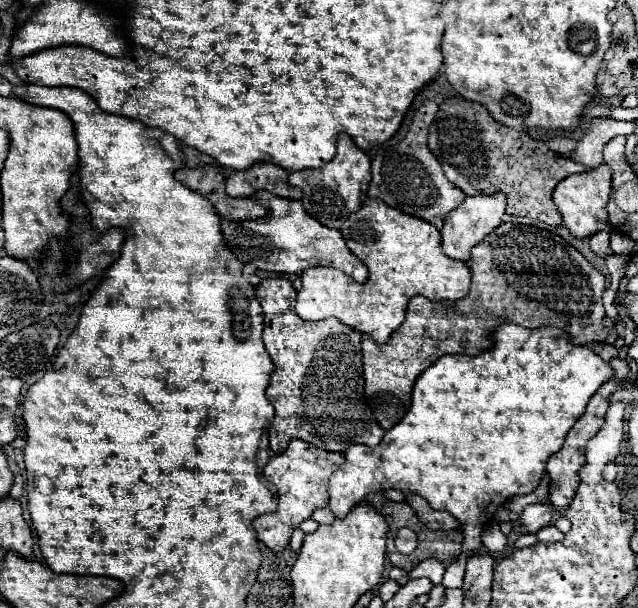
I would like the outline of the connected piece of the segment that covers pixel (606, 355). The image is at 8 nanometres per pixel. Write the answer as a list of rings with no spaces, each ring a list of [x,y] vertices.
[[[596,342],[596,344],[592,344],[590,348],[592,348],[604,362],[610,362],[612,358],[618,356],[618,350],[616,350],[614,346],[606,346],[606,344],[602,344],[602,342]]]

